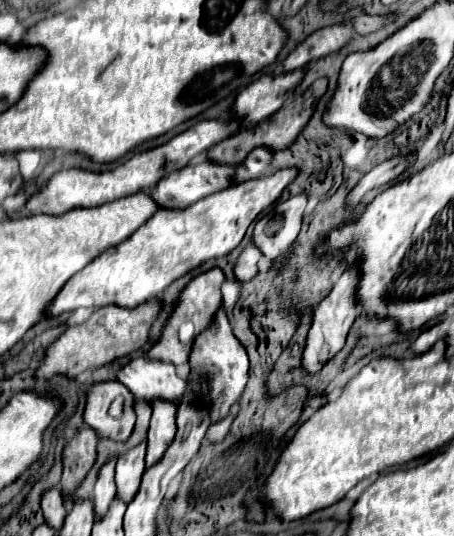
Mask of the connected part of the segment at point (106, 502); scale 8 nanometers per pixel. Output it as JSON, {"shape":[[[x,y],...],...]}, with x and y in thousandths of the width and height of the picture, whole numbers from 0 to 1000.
{"shape":[[[244,854],[244,862],[236,862],[222,881],[218,881],[218,896],[209,903],[209,922],[205,922],[205,940],[209,940],[209,959],[214,963],[231,963],[240,955],[244,937],[258,925],[253,914],[253,854]]]}

